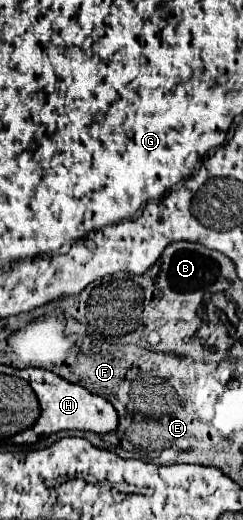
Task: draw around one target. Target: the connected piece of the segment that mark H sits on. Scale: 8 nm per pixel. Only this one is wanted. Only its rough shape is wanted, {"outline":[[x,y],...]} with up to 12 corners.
{"outline":[[42,369],[42,427],[110,433],[108,399]]}

